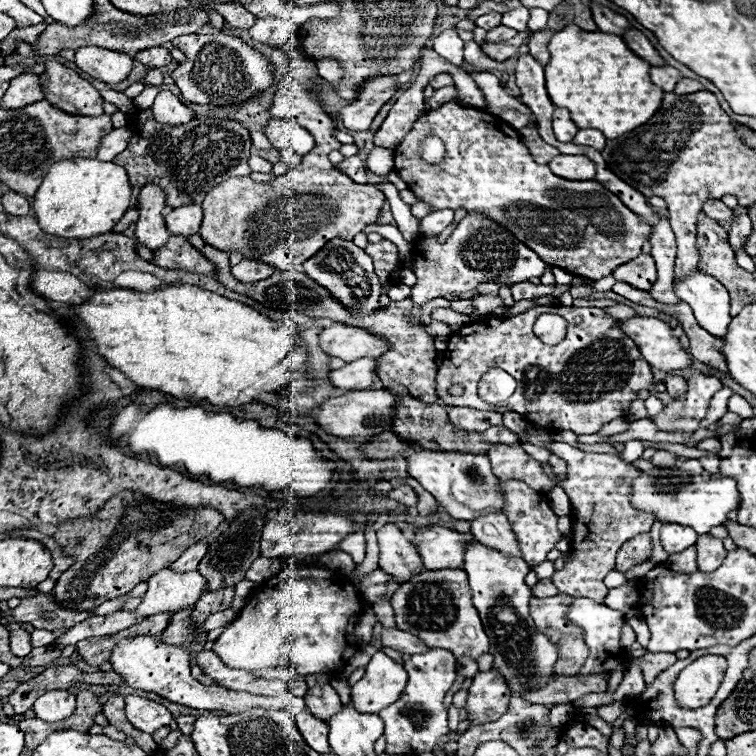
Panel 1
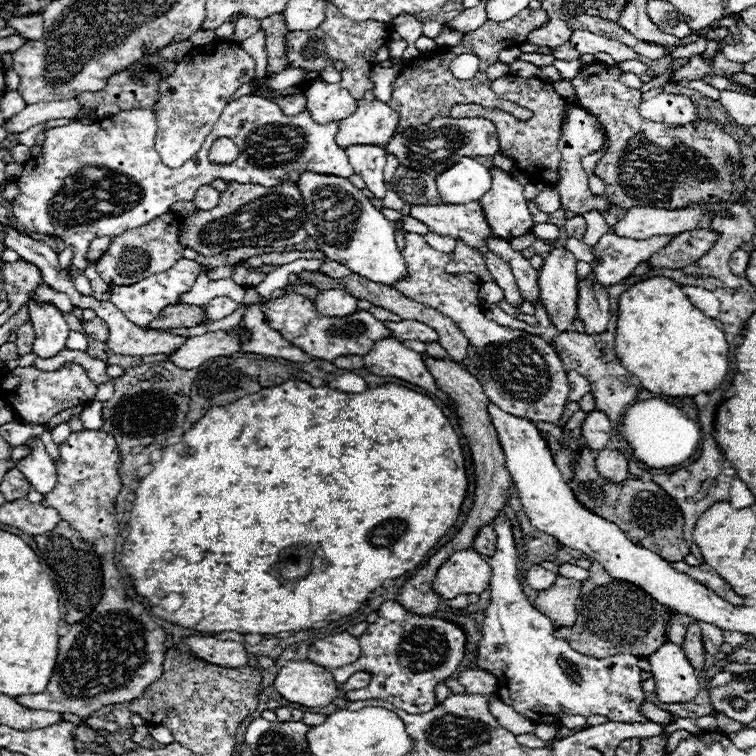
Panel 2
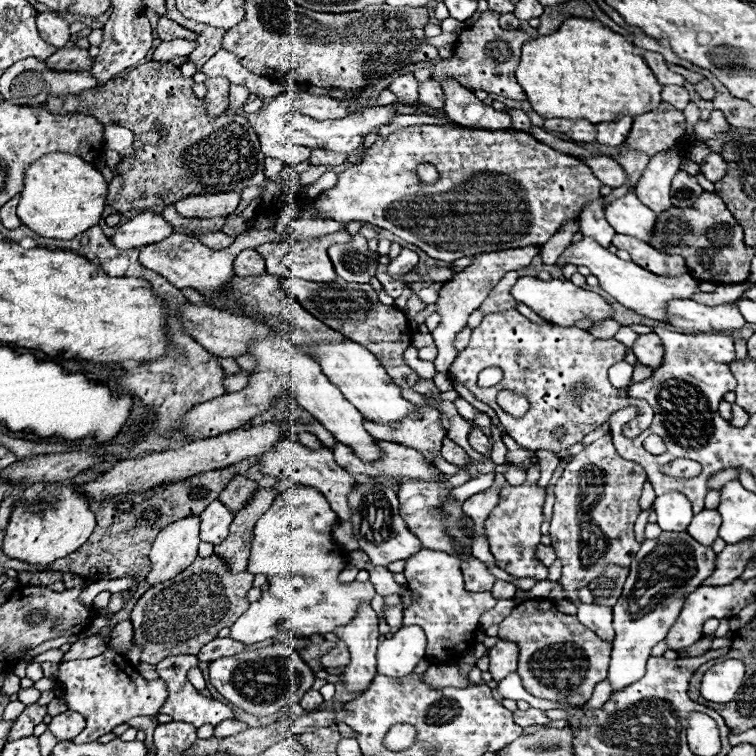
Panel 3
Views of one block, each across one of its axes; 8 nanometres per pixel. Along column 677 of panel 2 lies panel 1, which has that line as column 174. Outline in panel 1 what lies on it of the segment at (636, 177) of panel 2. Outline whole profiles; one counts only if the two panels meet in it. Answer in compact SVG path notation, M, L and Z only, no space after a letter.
M138 110L130 114L130 140L128 148L120 152L114 162L124 166L130 182L138 188L142 184L156 184L166 194L168 208L180 208L180 204L202 204L204 196L220 182L232 176L248 176L250 156L250 132L236 120L222 118L196 118L188 128L168 126L154 120L152 110Z

